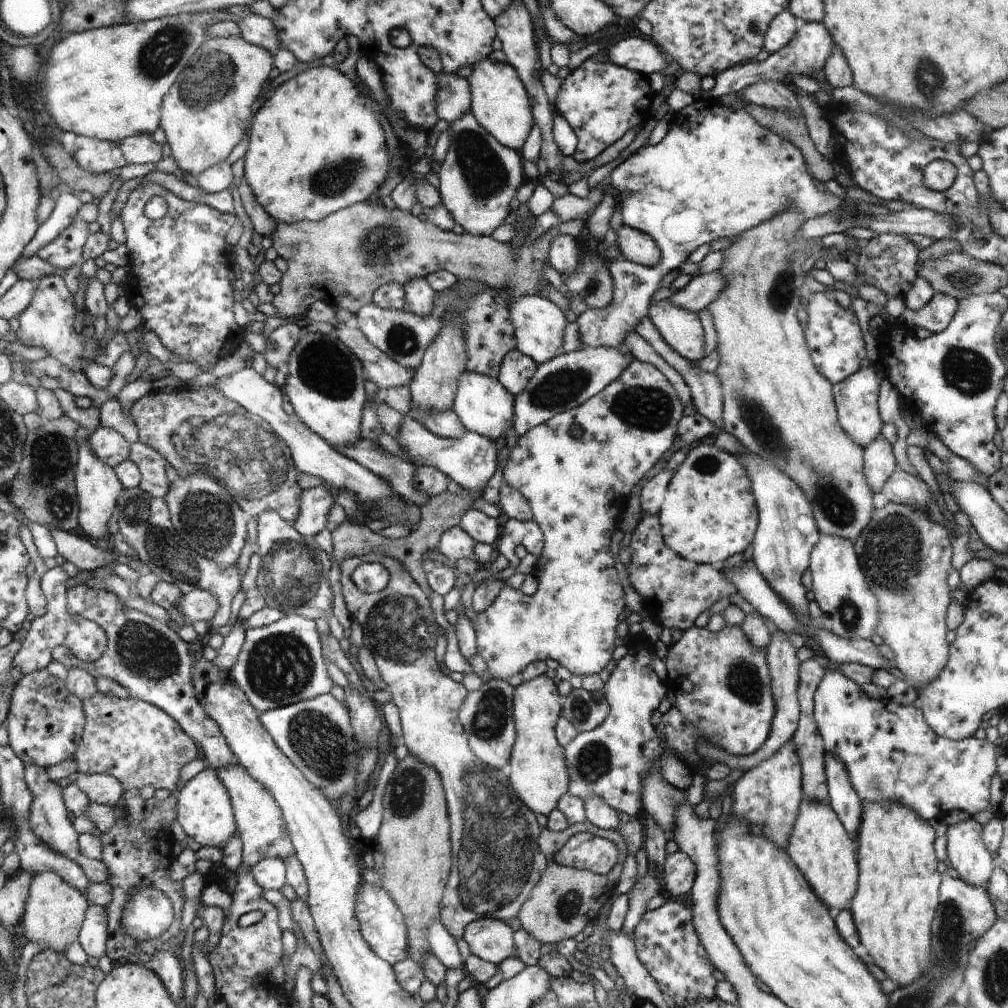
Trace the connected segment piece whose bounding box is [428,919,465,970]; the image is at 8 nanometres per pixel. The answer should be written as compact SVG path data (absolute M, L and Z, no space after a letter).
M440 919L432 922L431 929L428 930L428 941L431 943L430 952L448 968L463 970L465 961L462 959L456 941L448 934Z

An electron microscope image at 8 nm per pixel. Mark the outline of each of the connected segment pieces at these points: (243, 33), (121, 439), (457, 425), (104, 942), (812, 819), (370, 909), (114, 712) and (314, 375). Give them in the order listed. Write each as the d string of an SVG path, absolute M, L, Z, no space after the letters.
M253 13L250 16L244 16L244 18L240 17L238 23L240 36L246 42L264 47L264 50L272 50L273 53L279 50L278 43L280 40L276 36L272 19Z
M100 426L95 433L91 434L89 439L92 448L94 448L96 454L99 454L100 460L104 460L112 468L120 466L131 458L133 444L130 444L126 440L126 436L120 434L118 430Z
M411 408L408 416L416 418L424 428L428 428L432 434L444 438L458 438L467 431L464 424L460 422L458 415L452 410L448 412L430 412L426 414L420 408Z
M91 905L79 942L89 956L100 959L108 955L108 940L110 940L110 922L107 907Z
M803 800L787 853L803 871L811 889L831 906L835 913L850 908L851 901L858 892L858 844L851 838L830 804Z
M364 882L360 885L358 904L355 907L356 914L362 923L364 938L380 958L392 963L394 967L410 956L410 935L403 912L383 887Z
M102 691L87 698L87 724L80 750L75 754L78 770L84 774L105 774L118 778L124 790L152 784L178 792L184 768L198 758L198 743L184 727L159 706L138 698L118 698Z
M303 333L290 352L282 391L294 408L294 416L331 447L356 446L363 438L363 412L368 394L363 361L335 334Z

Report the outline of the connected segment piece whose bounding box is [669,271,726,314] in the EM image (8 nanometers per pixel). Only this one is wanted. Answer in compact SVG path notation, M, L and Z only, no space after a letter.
M722 272L699 274L691 278L691 281L669 299L674 306L699 313L708 309L710 303L718 298L718 292L722 292L726 286L726 278Z

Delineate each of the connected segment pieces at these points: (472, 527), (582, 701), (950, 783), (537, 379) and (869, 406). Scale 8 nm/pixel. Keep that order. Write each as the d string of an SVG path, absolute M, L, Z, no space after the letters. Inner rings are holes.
M472 508L468 512L464 512L464 516L460 518L458 526L463 527L477 543L496 546L501 535L501 522L501 520L488 517L480 510Z
M586 687L573 689L564 697L564 718L579 732L591 731L604 722L610 703L602 691L590 691Z
M838 668L827 670L815 693L815 722L823 742L827 743L828 754L840 758L847 764L852 786L859 792L862 804L883 804L896 802L902 806L912 806L928 821L936 818L940 812L968 812L970 817L982 812L988 806L990 798L990 778L996 772L996 750L994 744L986 739L970 738L953 741L944 738L932 730L917 703L900 706L894 700L884 697L873 699L863 688Z
M586 347L558 358L538 364L535 376L528 381L527 388L515 396L515 434L519 437L530 432L535 426L550 421L557 414L575 409L595 394L606 389L611 382L622 376L634 358L619 348Z
M874 364L858 369L850 377L834 385L835 402L838 405L839 422L842 427L860 446L866 448L876 440L882 428L882 418L878 416L878 386L880 382L874 376Z

